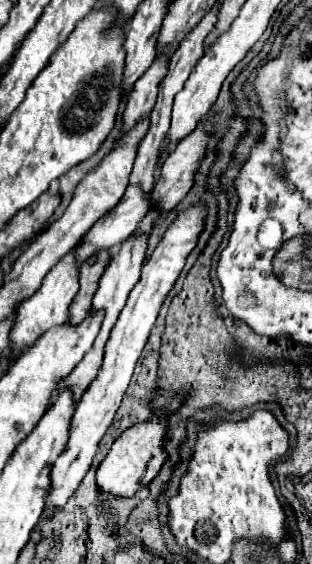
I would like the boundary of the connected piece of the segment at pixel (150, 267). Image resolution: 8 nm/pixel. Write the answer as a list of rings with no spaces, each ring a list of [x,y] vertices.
[[[194,204],[192,208],[184,208],[176,214],[176,220],[168,226],[168,230],[164,232],[160,244],[156,246],[156,250],[150,254],[150,258],[144,262],[142,266],[142,276],[138,280],[138,284],[132,288],[126,306],[122,308],[116,326],[112,328],[110,340],[104,348],[104,362],[102,368],[98,372],[98,376],[92,380],[92,384],[88,386],[88,390],[84,392],[76,414],[72,418],[72,436],[68,440],[68,448],[66,452],[56,460],[54,468],[52,468],[52,488],[46,500],[46,508],[42,514],[42,520],[38,522],[38,526],[54,512],[60,510],[68,498],[76,492],[76,488],[80,486],[80,480],[84,478],[84,474],[88,472],[92,458],[98,450],[98,444],[102,440],[102,436],[106,434],[108,426],[112,424],[112,418],[122,402],[122,396],[130,384],[134,366],[140,358],[140,352],[148,340],[148,334],[156,322],[156,316],[160,312],[160,306],[166,298],[166,294],[172,290],[176,278],[180,276],[186,256],[194,250],[194,246],[198,244],[198,236],[204,230],[204,222],[206,222],[206,206],[204,204]]]

